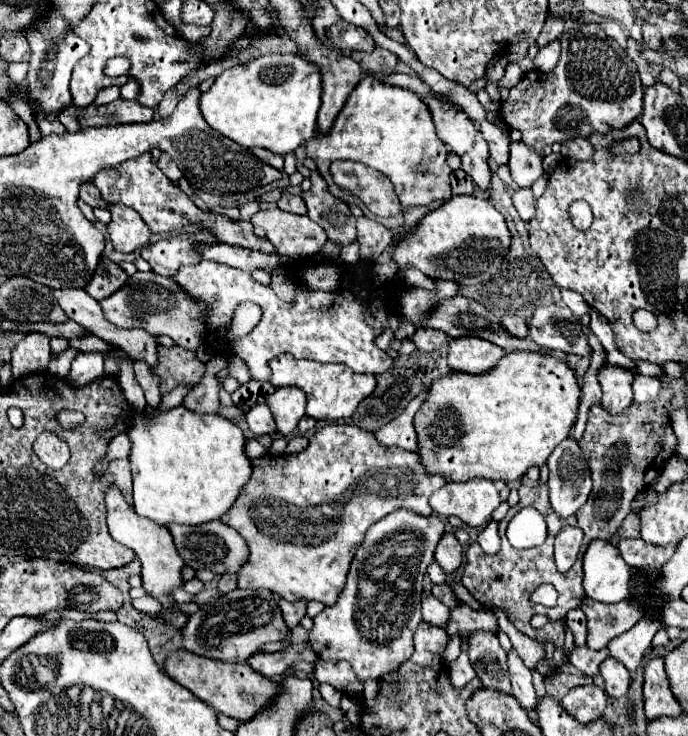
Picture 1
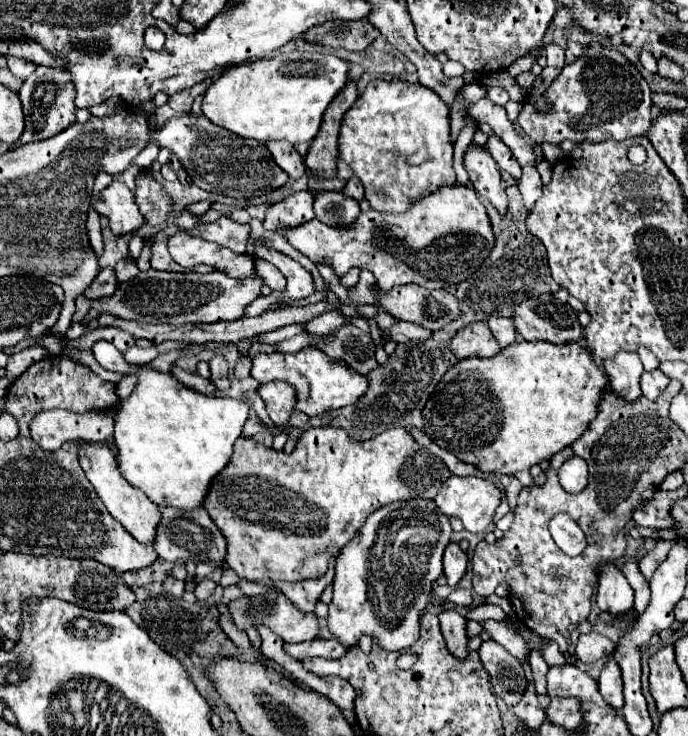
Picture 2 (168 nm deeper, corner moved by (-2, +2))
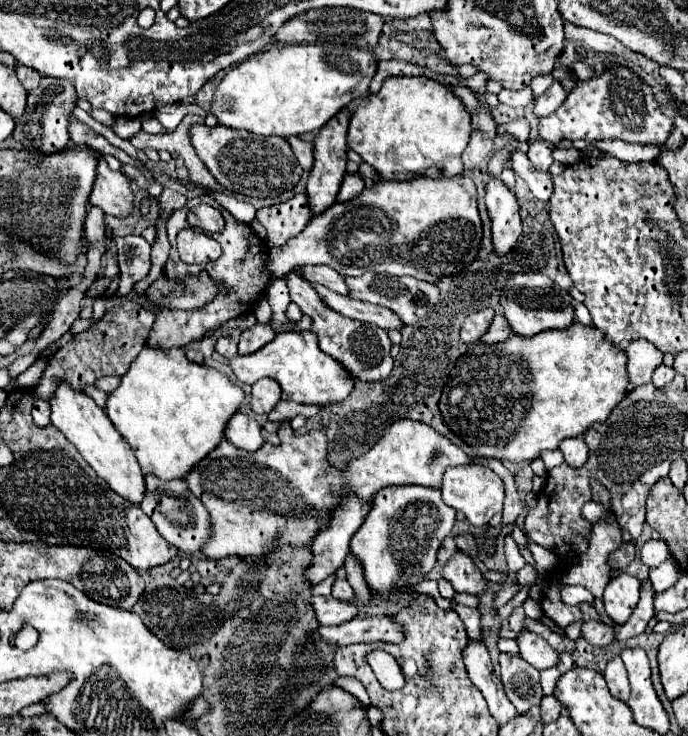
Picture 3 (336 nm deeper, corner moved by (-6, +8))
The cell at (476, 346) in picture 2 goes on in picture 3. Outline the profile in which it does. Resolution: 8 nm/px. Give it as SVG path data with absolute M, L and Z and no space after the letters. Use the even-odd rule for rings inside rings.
M486 307L486 309L480 309L476 313L470 313L466 319L464 319L464 325L460 329L460 337L466 345L474 345L478 343L480 335L486 333L486 329L490 327L490 321L494 317L494 309L492 307Z

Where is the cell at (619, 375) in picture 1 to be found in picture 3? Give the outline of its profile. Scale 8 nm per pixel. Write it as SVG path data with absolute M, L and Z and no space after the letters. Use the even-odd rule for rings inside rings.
M646 339L632 341L626 347L626 355L628 355L628 375L632 385L648 383L652 379L654 369L662 365L662 357L664 357L664 353Z

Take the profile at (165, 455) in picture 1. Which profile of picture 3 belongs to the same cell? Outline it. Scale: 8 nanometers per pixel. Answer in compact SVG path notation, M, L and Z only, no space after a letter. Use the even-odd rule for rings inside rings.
M146 343L118 389L108 395L106 413L136 453L142 473L184 479L186 471L224 439L222 431L242 401L240 387L214 367L190 361L182 347L154 349Z

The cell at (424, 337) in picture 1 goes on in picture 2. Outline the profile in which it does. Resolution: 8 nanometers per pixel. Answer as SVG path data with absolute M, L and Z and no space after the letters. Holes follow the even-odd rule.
M398 321L392 329L384 331L384 337L388 337L390 341L396 343L410 343L410 341L428 341L432 335L432 331L422 329L420 325L412 325L406 321Z

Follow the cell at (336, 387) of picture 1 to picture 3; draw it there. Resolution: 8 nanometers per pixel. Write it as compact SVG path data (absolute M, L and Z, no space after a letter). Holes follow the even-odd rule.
M288 331L288 333L276 333L276 337L250 355L236 355L232 359L218 359L220 363L228 363L242 383L256 383L262 377L274 379L282 389L282 399L290 399L296 403L316 403L316 405L328 405L334 401L346 399L354 387L354 379L342 371L340 363L334 363L330 355L322 353L318 347L318 339L312 331Z

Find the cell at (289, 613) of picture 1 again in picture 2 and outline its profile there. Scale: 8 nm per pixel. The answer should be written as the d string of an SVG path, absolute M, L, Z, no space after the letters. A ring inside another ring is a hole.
M330 565L330 569L326 571L326 577L322 577L322 581L300 581L298 585L290 585L290 583L282 581L282 583L276 583L276 587L280 593L284 593L292 601L292 605L298 611L312 613L324 587L332 583L332 577L334 577L334 567Z

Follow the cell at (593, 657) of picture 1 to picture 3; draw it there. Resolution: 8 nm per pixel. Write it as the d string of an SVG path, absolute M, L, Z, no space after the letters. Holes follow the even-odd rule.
M584 621L582 635L588 639L588 643L602 647L602 645L610 645L614 641L614 627L606 625L602 621Z

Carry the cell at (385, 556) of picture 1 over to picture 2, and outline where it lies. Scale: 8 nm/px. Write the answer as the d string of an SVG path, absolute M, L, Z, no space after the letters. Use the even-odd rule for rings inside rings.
M408 499L374 511L358 535L342 549L336 559L334 597L328 605L328 629L344 647L358 645L362 635L376 639L384 651L408 651L418 641L420 617L430 601L432 583L442 575L442 553L450 541L452 527L444 513L438 513L434 501Z

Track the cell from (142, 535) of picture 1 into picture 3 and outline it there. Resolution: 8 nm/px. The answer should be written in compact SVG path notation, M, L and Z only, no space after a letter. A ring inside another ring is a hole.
M66 381L56 383L56 391L50 397L50 405L52 405L52 415L50 415L52 425L66 435L66 439L80 451L80 455L90 463L90 467L110 485L110 489L132 503L140 503L144 495L144 475L138 467L138 461L134 459L134 451L116 431L106 411L98 407L90 395L76 391Z

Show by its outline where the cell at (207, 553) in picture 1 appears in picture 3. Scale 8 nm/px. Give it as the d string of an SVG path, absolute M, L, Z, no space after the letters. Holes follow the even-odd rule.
M144 475L146 491L140 503L142 511L154 521L158 533L174 547L184 553L194 553L202 549L202 543L210 537L210 521L206 515L206 507L188 491L184 479L158 479L156 475Z

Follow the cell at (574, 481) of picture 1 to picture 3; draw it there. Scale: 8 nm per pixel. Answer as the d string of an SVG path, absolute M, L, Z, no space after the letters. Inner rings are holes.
M582 437L566 439L560 443L558 449L562 451L562 455L570 467L582 467L582 463L586 463L586 459L588 459L588 447Z

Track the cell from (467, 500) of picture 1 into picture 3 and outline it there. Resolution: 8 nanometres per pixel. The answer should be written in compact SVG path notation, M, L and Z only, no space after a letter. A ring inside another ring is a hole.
M458 465L458 467L448 467L444 471L444 483L440 487L444 501L454 507L456 511L462 511L466 515L466 519L476 525L476 527L486 527L488 521L492 519L492 515L502 511L502 503L504 503L504 483L502 479L484 465Z

